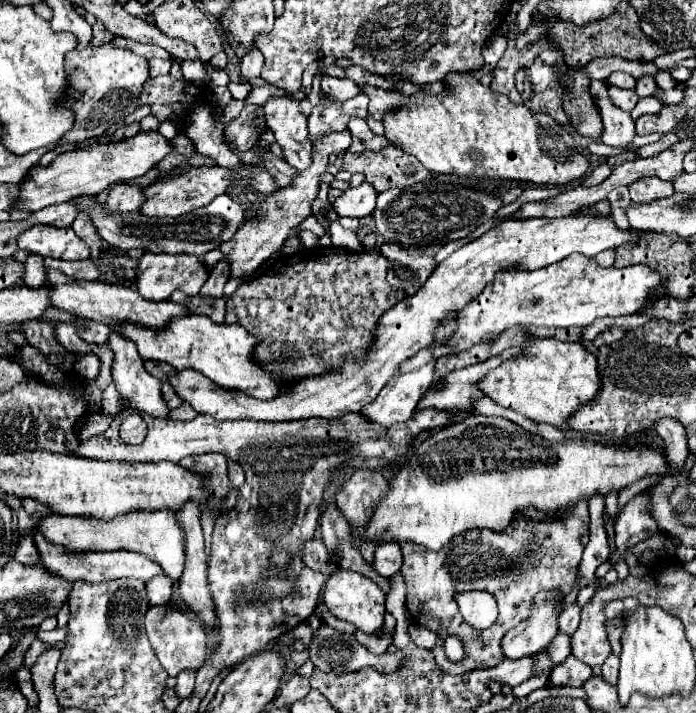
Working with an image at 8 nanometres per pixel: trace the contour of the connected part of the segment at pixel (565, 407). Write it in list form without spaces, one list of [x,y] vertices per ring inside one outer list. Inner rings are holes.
[[[533,340],[523,344],[525,354],[501,362],[499,368],[491,370],[479,388],[493,402],[523,414],[535,422],[547,422],[555,428],[565,428],[565,420],[585,406],[601,390],[597,358],[585,350],[583,344],[559,342],[559,340]]]

